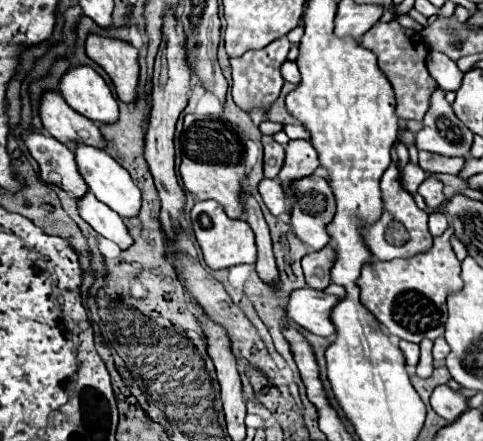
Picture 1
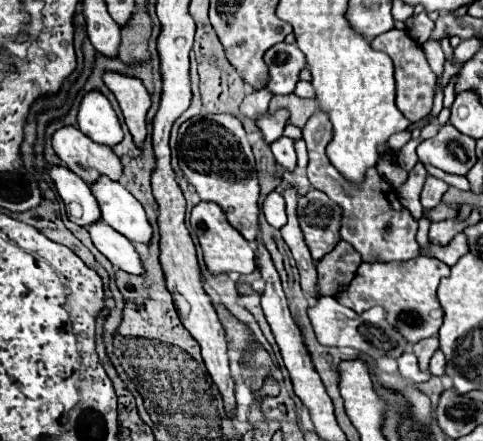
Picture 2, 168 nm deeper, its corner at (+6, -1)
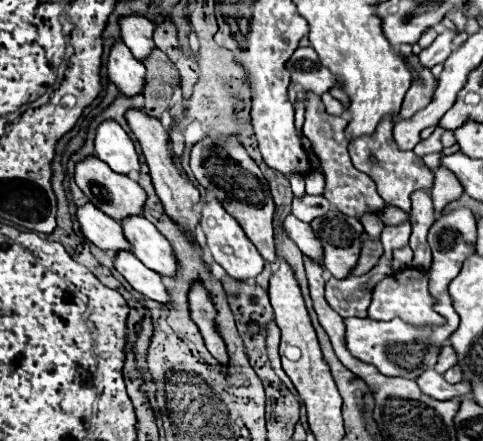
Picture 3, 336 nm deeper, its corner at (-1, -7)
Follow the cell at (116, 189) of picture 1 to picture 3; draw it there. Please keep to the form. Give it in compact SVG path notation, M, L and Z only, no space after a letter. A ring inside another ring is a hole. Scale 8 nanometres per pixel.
M130 216L128 220L122 220L122 228L126 240L134 248L136 258L144 262L144 266L158 272L160 276L176 276L178 260L174 250L152 222L148 222L144 216Z

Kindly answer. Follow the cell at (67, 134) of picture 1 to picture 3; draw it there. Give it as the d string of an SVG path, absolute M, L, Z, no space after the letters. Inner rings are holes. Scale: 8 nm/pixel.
M90 156L86 160L82 160L76 166L76 176L74 176L78 188L84 192L84 196L88 198L90 204L94 204L98 210L102 210L104 214L108 214L110 218L114 218L116 222L122 222L128 216L138 216L144 212L144 202L146 202L146 192L140 188L140 184L124 174L116 174L108 168L108 164L104 164L102 160L98 160L96 156Z

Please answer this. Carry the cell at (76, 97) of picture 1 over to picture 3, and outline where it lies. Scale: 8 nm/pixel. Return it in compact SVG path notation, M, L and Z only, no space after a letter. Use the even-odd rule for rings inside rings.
M106 120L98 126L96 156L118 174L140 174L140 160L134 142L114 120Z

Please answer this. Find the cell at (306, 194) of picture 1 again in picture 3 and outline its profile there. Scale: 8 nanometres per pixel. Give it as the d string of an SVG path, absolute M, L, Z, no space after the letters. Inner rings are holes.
M332 210L324 218L316 218L310 226L324 246L324 268L334 278L348 278L358 264L362 248L360 238L364 228L358 218Z

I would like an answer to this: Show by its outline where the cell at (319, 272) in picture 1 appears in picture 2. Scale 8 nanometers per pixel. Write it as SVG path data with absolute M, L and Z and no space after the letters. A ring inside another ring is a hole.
M339 242L321 262L317 262L317 290L321 296L333 296L337 286L349 284L361 264L359 252L347 244Z

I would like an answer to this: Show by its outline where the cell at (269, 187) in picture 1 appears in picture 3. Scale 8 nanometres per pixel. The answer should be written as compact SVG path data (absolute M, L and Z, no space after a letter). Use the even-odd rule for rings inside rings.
M292 214L284 220L284 228L290 234L290 238L298 244L298 248L302 250L302 254L306 254L308 258L312 258L312 262L322 264L324 258L324 248L320 244L320 240L316 238L316 234L312 232L310 224L300 222L298 218L294 218Z

